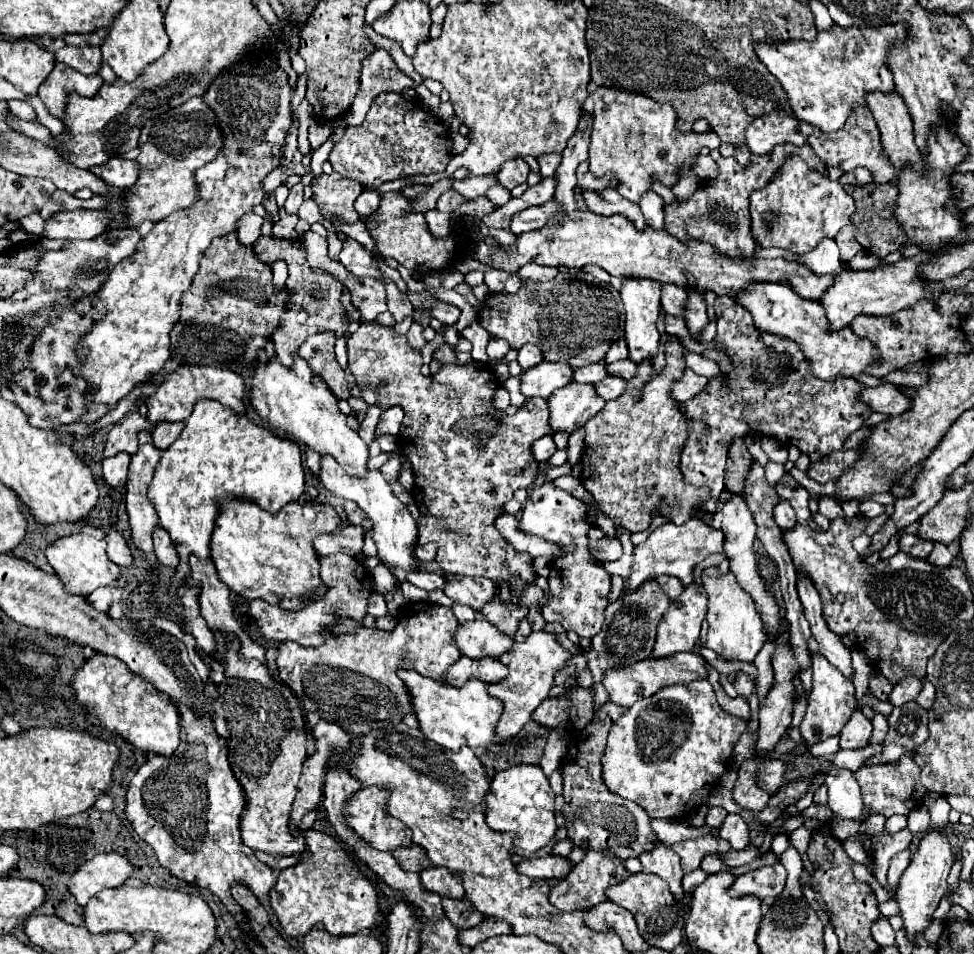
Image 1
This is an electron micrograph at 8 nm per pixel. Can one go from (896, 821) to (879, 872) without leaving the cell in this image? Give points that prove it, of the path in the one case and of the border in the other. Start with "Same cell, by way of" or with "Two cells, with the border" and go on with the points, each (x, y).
Two cells, with the border (885, 832), (894, 834), (898, 833), (898, 831), (902, 831), (902, 829), (907, 828)

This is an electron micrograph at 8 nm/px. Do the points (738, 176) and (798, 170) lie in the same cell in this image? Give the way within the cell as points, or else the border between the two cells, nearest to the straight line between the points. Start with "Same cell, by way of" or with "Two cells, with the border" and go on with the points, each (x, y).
Two cells, with the border (750, 195), (754, 191), (766, 187), (770, 183), (771, 178), (778, 174), (778, 171), (783, 167), (789, 156), (800, 156), (811, 170), (818, 172)

